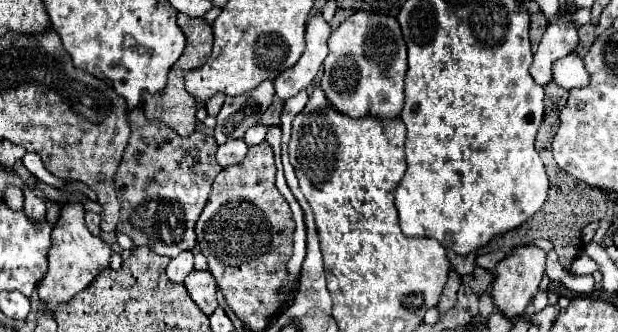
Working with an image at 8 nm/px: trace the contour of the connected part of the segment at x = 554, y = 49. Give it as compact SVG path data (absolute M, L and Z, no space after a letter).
M559 16L555 22L551 22L543 34L543 40L539 44L539 50L535 52L533 64L529 68L533 80L541 86L549 84L553 80L551 76L551 64L571 52L575 52L579 44L577 26L567 18Z

